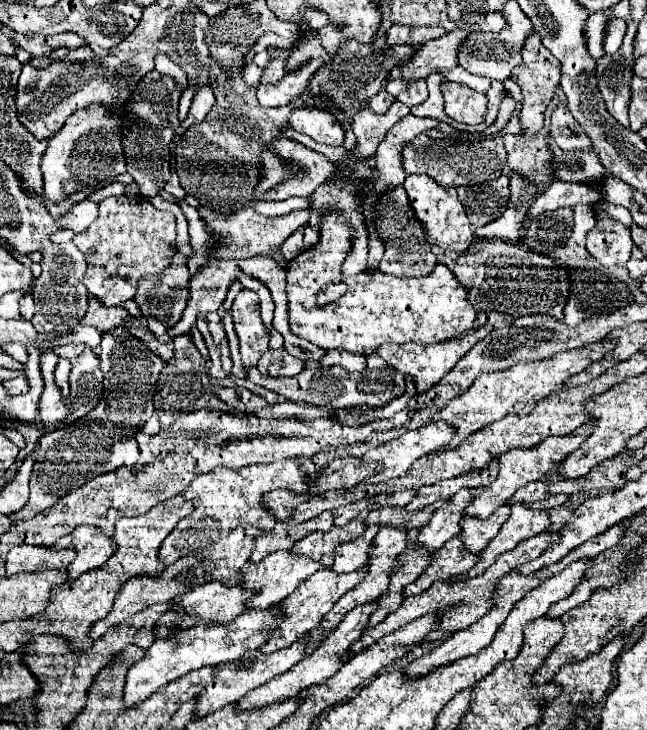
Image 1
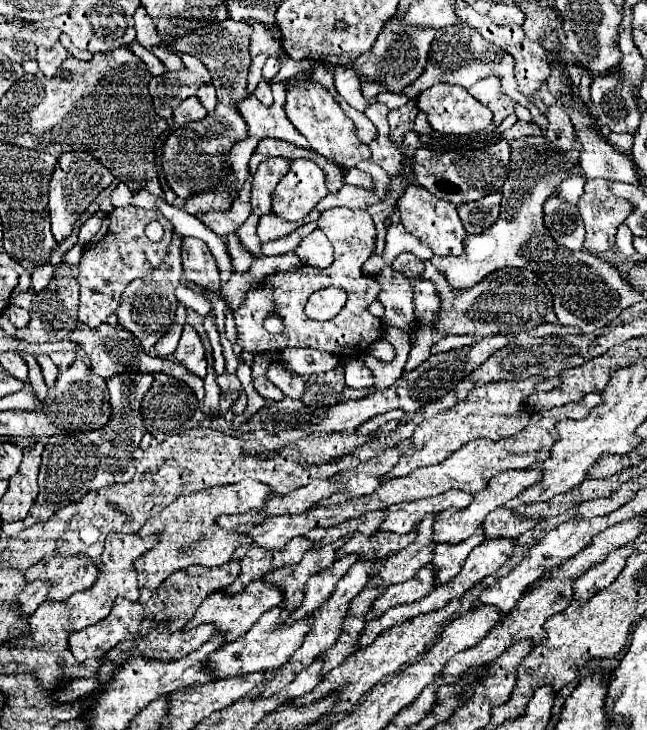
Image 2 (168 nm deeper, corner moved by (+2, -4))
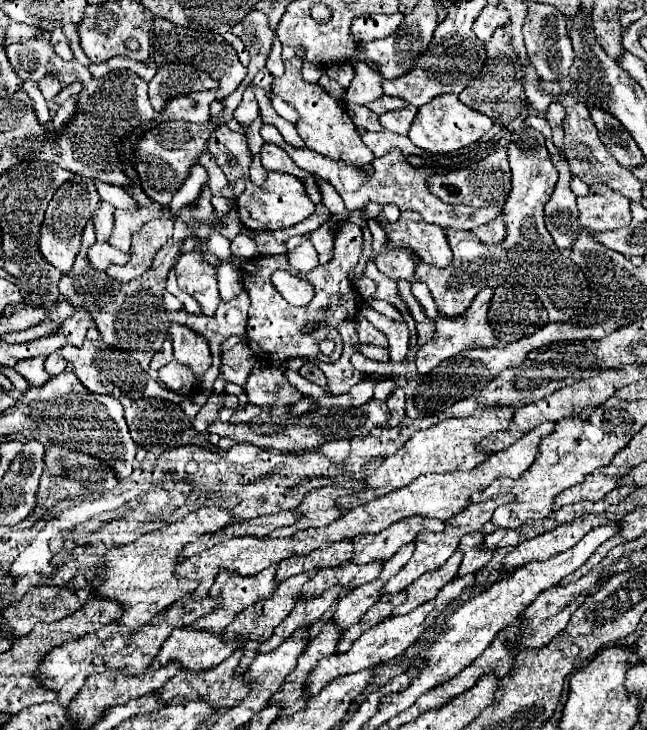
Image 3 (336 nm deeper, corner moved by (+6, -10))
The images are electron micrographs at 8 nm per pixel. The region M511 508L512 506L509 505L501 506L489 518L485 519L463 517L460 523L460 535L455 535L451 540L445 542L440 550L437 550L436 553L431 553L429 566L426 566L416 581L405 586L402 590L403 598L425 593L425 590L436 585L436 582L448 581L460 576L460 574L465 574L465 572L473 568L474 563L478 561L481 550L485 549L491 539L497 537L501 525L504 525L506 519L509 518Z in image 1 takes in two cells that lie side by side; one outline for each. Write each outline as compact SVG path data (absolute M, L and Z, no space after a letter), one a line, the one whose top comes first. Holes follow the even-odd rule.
M509 505L501 506L485 519L463 517L460 523L462 549L470 554L481 553L491 539L497 537L501 525L509 518L511 508Z
M455 535L445 542L436 553L431 553L429 566L422 571L416 581L411 582L402 590L403 598L412 597L436 585L439 581L448 581L454 577L465 574L477 563L479 554L470 554L462 549L460 535Z

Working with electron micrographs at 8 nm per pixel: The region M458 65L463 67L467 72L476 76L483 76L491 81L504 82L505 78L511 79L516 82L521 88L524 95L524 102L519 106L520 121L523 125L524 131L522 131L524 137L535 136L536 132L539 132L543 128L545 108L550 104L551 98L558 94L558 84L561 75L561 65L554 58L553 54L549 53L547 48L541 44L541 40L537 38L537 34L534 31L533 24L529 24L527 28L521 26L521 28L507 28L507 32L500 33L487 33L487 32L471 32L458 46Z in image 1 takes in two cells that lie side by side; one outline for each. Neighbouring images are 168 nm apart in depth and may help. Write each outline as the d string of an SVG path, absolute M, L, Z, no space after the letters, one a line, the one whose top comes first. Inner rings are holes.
M533 24L527 28L507 28L507 32L487 33L471 32L458 46L458 65L463 67L467 72L476 76L483 76L491 81L504 82L505 78L511 76L512 70L516 69L522 61L522 49L524 39L534 32Z
M535 31L530 36L525 37L521 64L516 66L516 69L513 69L511 73L511 79L521 87L520 89L525 98L522 105L519 106L524 137L535 136L536 132L543 128L545 108L550 104L551 98L558 94L558 84L561 75L560 68L561 65L557 58L554 58L553 54L549 53L547 48L541 44L541 40L537 38Z

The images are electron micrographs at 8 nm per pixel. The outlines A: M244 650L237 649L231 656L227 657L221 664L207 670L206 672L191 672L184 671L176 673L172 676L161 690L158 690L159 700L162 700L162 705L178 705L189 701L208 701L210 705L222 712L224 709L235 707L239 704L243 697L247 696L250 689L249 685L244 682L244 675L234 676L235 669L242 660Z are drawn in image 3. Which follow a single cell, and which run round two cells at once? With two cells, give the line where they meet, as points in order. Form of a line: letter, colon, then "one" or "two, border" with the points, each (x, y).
A: one

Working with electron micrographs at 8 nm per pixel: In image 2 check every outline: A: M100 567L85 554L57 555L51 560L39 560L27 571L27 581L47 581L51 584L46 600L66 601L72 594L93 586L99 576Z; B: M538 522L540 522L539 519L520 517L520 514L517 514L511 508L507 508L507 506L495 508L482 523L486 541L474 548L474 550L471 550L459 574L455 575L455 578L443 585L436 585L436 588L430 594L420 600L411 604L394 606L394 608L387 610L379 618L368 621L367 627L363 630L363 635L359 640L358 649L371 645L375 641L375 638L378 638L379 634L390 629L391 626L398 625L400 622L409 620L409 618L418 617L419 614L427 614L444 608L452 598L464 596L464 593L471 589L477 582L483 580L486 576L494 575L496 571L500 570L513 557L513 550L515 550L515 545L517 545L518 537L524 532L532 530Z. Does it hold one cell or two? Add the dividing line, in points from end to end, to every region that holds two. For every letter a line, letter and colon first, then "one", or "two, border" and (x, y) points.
A: one
B: two, border (486, 539), (488, 537), (500, 536), (516, 539)

